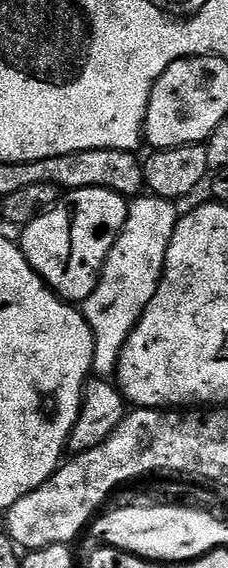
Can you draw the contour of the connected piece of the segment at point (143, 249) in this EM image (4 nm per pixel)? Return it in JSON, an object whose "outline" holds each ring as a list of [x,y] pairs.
{"outline":[[[141,195],[130,204],[129,214],[127,215],[127,223],[123,227],[123,231],[119,235],[119,239],[115,239],[115,247],[111,247],[111,255],[105,264],[105,270],[101,272],[101,280],[97,282],[95,291],[91,291],[91,295],[85,302],[83,302],[83,312],[87,323],[93,332],[93,342],[95,343],[95,355],[93,356],[93,373],[101,379],[113,379],[117,376],[117,364],[121,358],[123,347],[127,343],[127,339],[131,335],[133,328],[139,323],[139,319],[143,315],[143,311],[147,307],[147,303],[151,303],[151,299],[156,295],[157,288],[161,282],[162,275],[165,274],[165,260],[167,259],[167,251],[171,247],[171,235],[175,235],[175,227],[177,226],[177,219],[179,216],[178,206],[172,201],[164,201],[162,197],[155,197],[152,195]]]}

